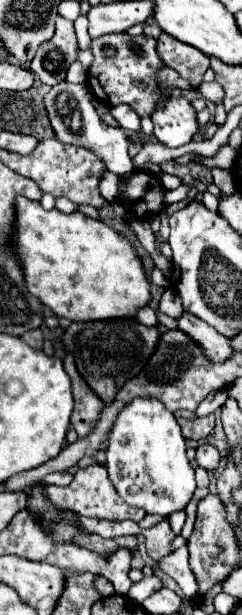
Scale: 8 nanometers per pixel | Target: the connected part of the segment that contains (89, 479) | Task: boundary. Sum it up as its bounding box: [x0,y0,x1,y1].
[43,463,145,522]

